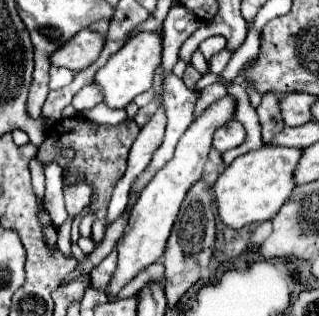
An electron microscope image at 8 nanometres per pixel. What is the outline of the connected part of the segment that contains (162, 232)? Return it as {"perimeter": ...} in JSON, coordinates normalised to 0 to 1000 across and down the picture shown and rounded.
{"perimeter":[[[705,301],[699,313],[668,326],[624,377],[611,377],[592,396],[592,408],[574,421],[574,434],[555,453],[542,503],[448,598],[436,636],[423,642],[423,655],[411,668],[392,737],[367,769],[373,832],[367,832],[367,851],[361,851],[361,864],[335,902],[335,940],[367,940],[367,927],[417,877],[429,877],[455,845],[467,845],[473,832],[505,820],[517,775],[524,775],[524,756],[530,756],[530,737],[536,737],[536,718],[561,680],[561,655],[574,642],[574,623],[599,598],[599,585],[630,566],[636,522],[643,522],[655,472],[661,472],[661,434],[668,434],[674,408],[687,408],[687,402],[699,402],[699,389],[724,383],[730,364],[737,364],[737,313],[724,301]]]}

